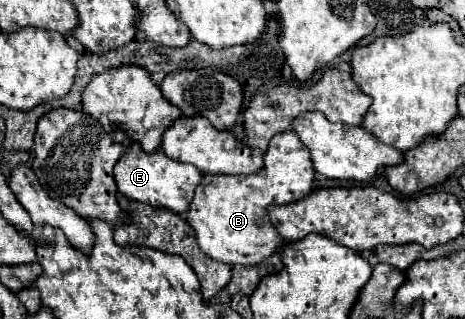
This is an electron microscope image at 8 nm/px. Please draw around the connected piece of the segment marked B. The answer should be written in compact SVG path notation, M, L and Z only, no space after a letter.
M281 131L269 141L269 149L263 155L263 167L249 175L249 177L237 177L237 175L203 175L201 185L197 185L193 201L185 213L185 219L189 221L189 227L195 231L195 239L199 249L203 249L205 255L209 255L215 261L227 263L227 265L257 265L265 257L269 257L277 245L283 245L283 239L273 229L265 207L267 205L287 205L291 201L303 199L313 189L313 165L309 159L309 151L299 141L299 137L293 131Z

